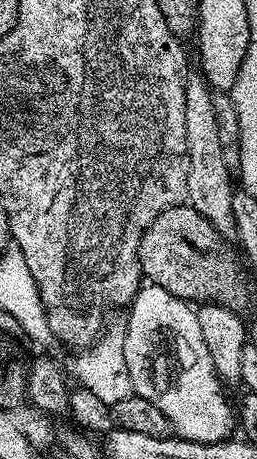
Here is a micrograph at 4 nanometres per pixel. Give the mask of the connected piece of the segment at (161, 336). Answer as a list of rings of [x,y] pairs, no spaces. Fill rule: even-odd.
[[[155,285],[141,286],[130,307],[136,311],[129,313],[128,328],[123,328],[122,334],[133,392],[154,401],[179,438],[223,443],[233,434],[238,419],[220,388],[222,380],[216,374],[206,341],[202,341],[196,311],[185,300]]]

